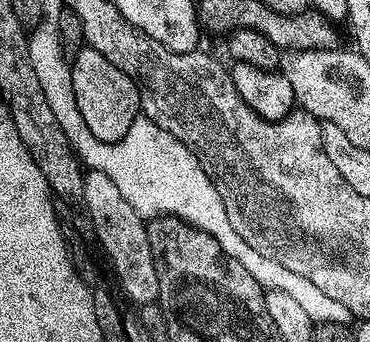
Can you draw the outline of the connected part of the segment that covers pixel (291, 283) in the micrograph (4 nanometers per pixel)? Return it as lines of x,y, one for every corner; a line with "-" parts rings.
52,17
43,19
38,24
37,31
29,34
29,55
39,84
42,85
43,96
82,165
86,169
103,172
103,176
115,180
115,184
119,184
119,192
123,192
123,200
127,200
127,204
131,204
131,208
135,208
141,218
148,220
162,214
174,214
207,232
228,258
239,260
239,264
243,264
243,268
247,268
251,276
255,276
262,288
266,291
287,292
287,296
293,297
306,310
307,316
313,318
314,323
334,322
348,326
354,321
353,313
343,308
339,300
331,300
327,292
322,292
304,276
291,272
291,268
283,268
283,264
275,264
275,260
264,258
262,254
255,252
255,248
251,248
251,244
247,244
247,240
243,240
243,236
239,236
239,232
235,232
235,228
231,228
231,219
227,217
223,199
215,184
211,184
207,172
203,172
196,154
179,140
175,140
171,132
159,128
151,119
139,116
135,124
131,124
123,140
111,143
95,139
84,123
75,101
69,71
71,62
64,56
60,33

